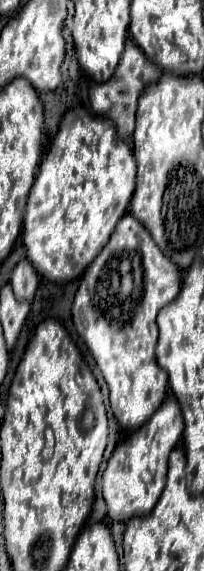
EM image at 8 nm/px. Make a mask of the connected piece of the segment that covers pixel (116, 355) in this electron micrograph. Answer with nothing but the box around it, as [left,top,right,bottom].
[72,214,180,430]

